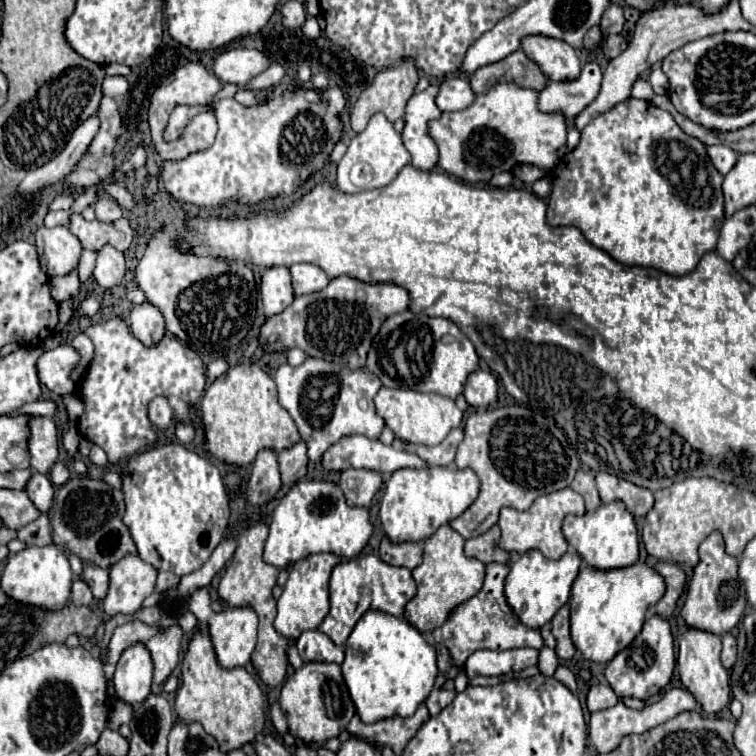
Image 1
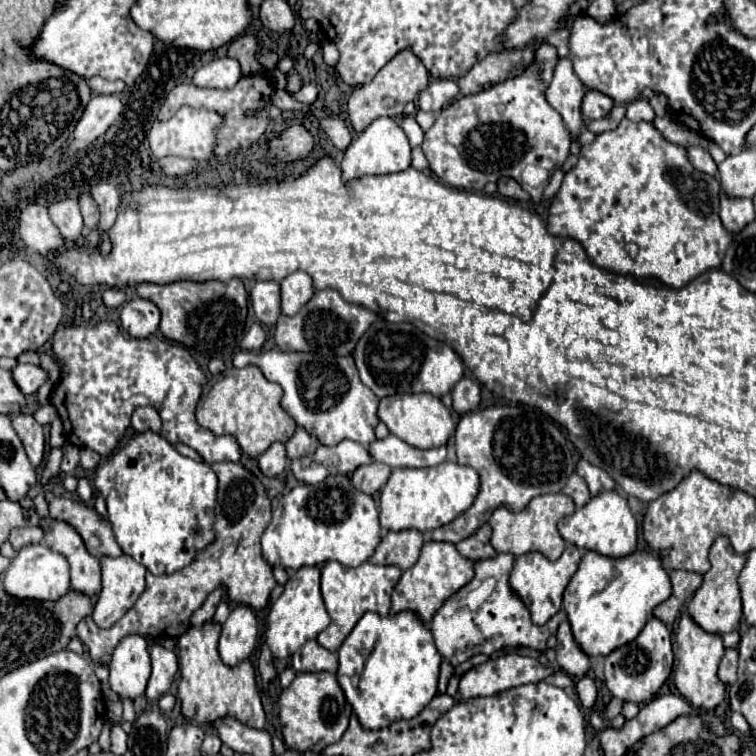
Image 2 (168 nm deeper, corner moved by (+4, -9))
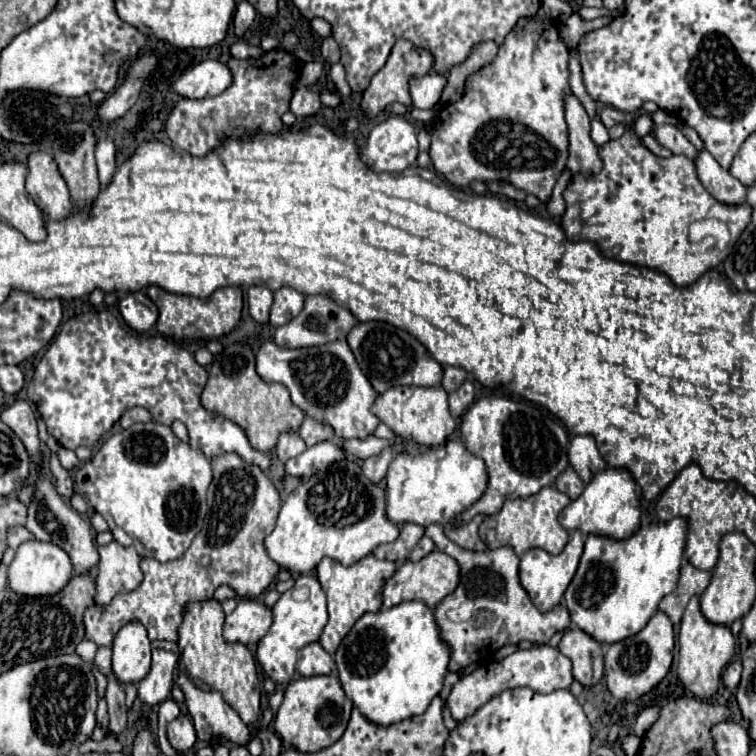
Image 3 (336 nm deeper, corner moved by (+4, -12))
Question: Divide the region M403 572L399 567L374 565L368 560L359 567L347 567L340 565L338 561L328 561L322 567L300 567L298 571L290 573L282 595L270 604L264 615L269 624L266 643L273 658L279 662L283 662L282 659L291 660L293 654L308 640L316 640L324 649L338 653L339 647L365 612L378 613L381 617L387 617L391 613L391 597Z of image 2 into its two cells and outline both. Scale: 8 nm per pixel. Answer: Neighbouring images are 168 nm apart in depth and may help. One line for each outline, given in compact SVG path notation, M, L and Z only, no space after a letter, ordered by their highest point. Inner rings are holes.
M369 560L359 567L347 567L338 561L328 561L320 571L321 594L330 622L316 637L316 641L332 653L338 653L339 647L365 612L378 613L381 617L391 613L391 597L404 572L399 567L374 565Z
M306 566L300 567L298 571L290 573L287 583L284 584L284 591L282 595L270 604L267 613L265 613L265 618L269 627L267 627L266 643L275 657L279 662L283 662L282 659L291 660L293 654L300 649L300 646L304 645L304 642L308 640L316 640L316 637L329 626L330 618L325 608L325 602L323 601L320 580L321 571L320 566Z

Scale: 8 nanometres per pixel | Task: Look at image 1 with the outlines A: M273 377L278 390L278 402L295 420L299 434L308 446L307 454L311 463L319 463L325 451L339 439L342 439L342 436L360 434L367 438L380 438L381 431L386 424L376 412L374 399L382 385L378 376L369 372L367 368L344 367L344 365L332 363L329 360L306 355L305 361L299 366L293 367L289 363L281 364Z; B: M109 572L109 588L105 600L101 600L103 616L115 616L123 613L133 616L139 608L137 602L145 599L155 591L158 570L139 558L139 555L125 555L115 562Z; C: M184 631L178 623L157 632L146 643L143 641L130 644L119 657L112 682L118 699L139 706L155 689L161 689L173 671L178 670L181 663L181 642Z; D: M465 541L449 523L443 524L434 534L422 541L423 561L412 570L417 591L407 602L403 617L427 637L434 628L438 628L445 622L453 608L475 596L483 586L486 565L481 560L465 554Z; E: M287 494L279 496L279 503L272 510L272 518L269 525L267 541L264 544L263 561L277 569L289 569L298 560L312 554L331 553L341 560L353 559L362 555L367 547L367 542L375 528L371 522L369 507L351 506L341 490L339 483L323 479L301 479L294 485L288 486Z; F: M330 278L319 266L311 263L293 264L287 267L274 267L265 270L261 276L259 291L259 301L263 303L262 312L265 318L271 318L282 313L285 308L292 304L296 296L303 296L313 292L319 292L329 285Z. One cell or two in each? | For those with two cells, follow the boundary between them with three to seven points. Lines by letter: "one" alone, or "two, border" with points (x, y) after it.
A: one
B: one
C: two, border (145, 643), (144, 646), (150, 654), (153, 665), (151, 677), (153, 688)
D: one
E: one
F: two, border (289, 268), (292, 292), (295, 296)

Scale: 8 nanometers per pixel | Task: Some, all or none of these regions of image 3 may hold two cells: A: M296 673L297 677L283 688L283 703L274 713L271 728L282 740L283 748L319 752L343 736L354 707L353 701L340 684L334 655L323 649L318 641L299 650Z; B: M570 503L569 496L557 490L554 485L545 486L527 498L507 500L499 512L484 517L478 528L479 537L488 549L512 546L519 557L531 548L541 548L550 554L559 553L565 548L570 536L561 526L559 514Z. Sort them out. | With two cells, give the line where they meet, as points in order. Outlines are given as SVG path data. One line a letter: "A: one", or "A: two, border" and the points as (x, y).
A: two, border (297, 676), (320, 674), (337, 676)
B: one

